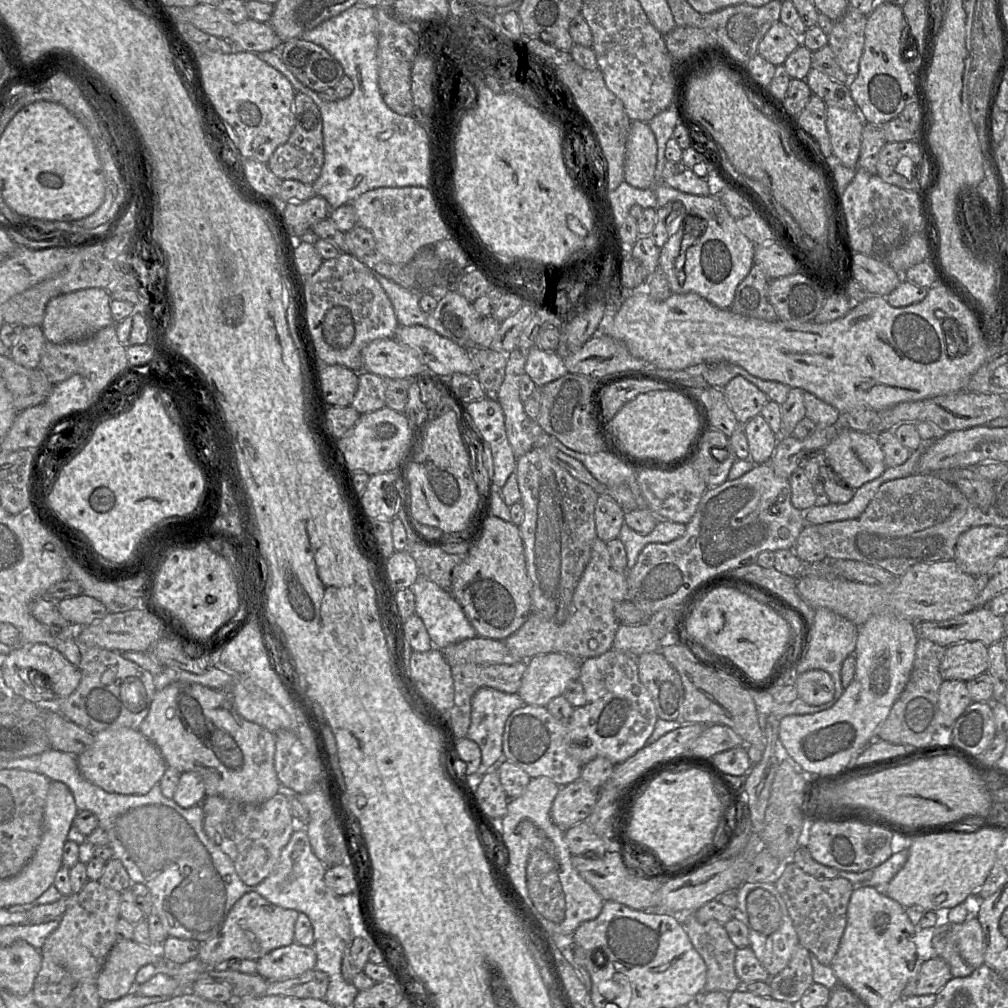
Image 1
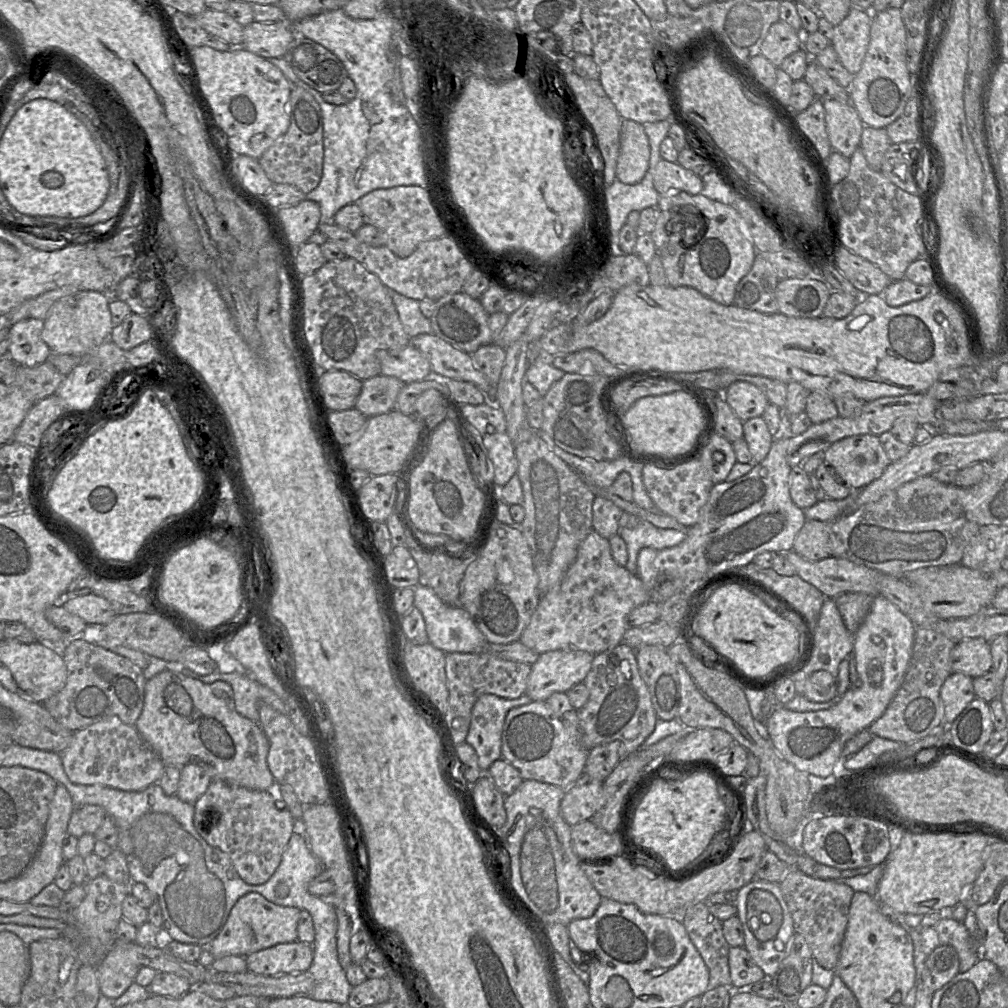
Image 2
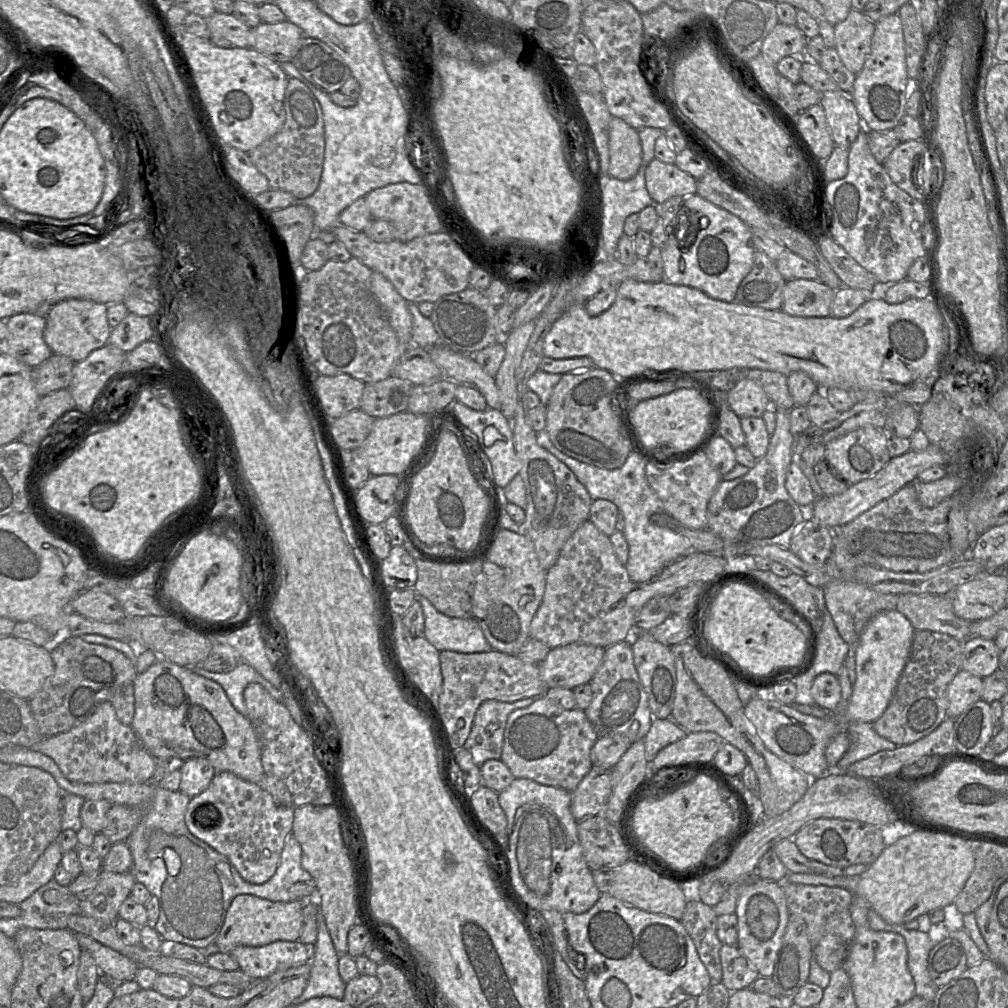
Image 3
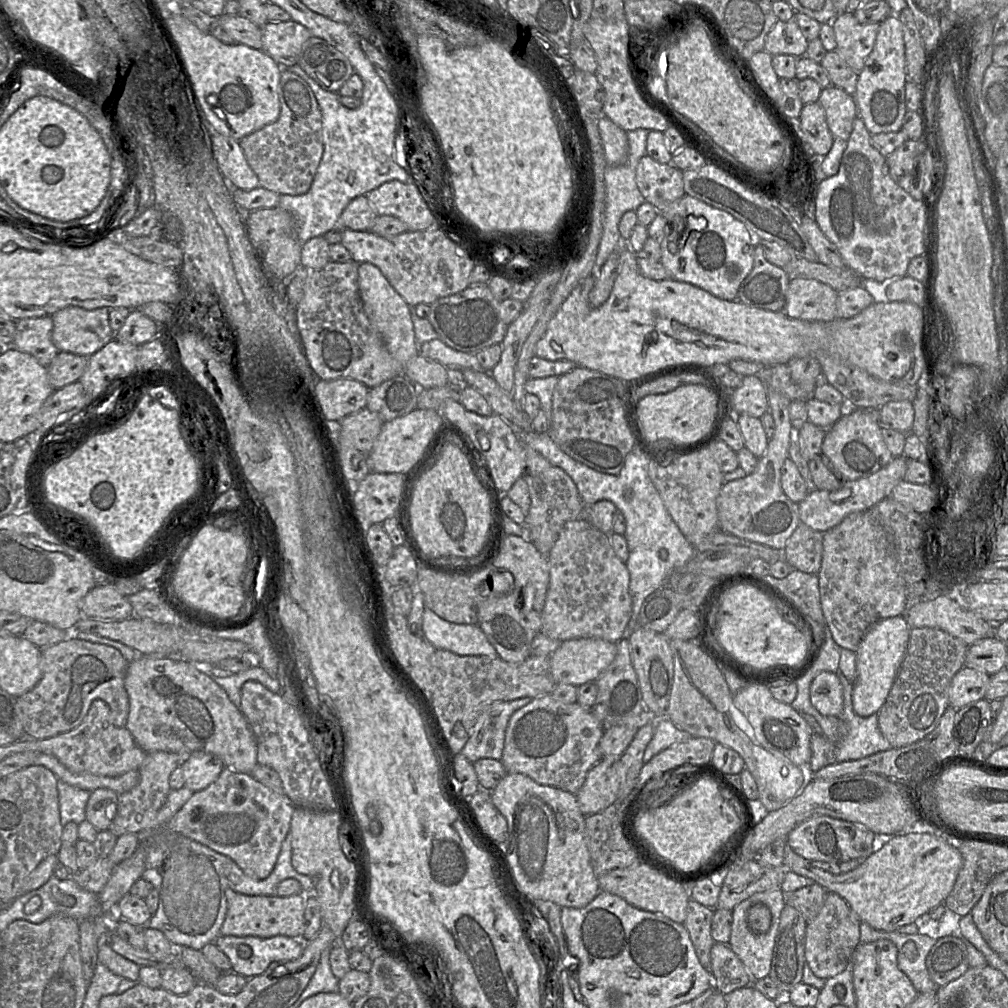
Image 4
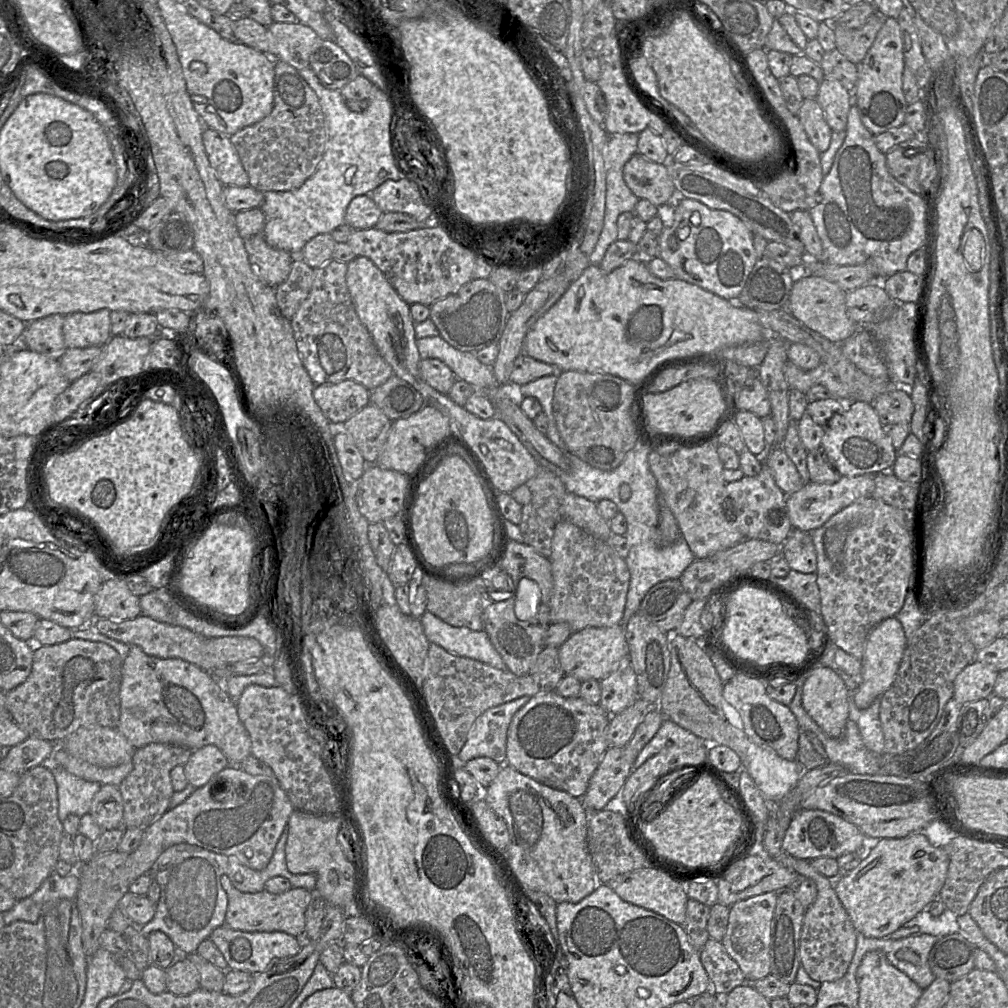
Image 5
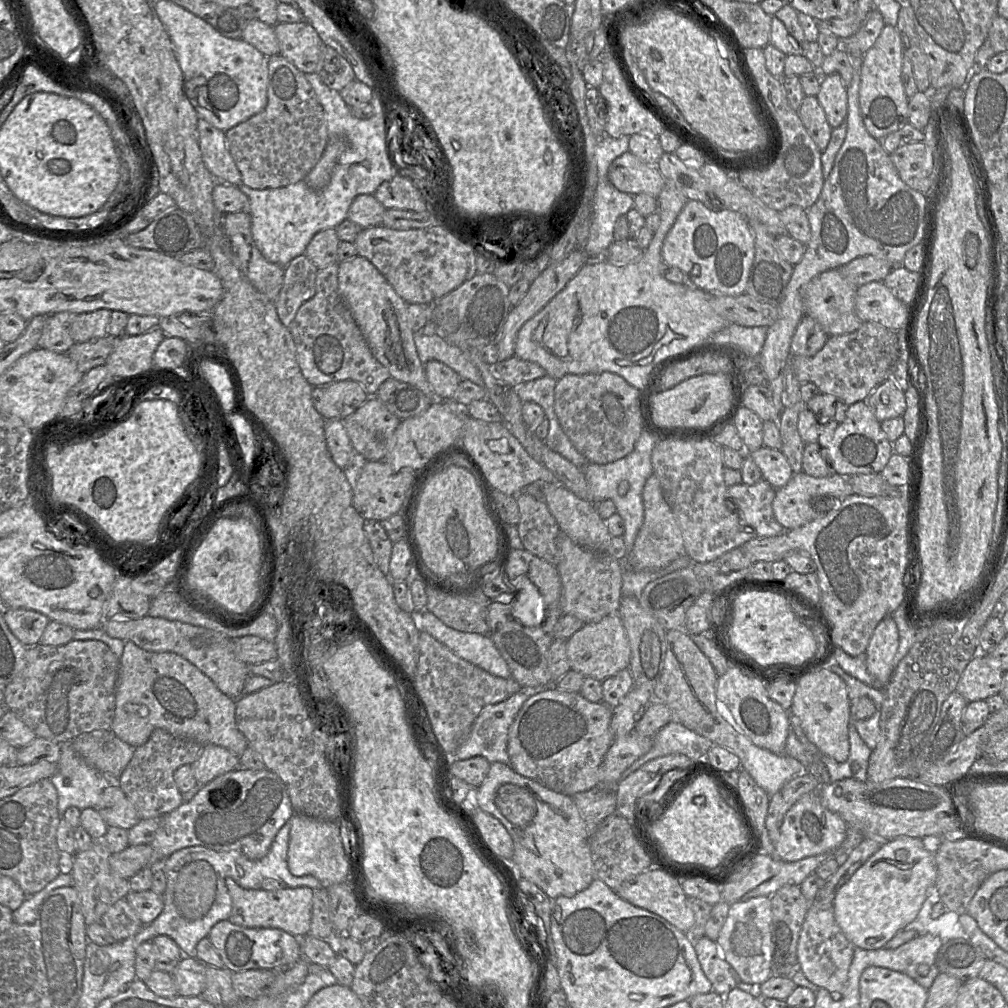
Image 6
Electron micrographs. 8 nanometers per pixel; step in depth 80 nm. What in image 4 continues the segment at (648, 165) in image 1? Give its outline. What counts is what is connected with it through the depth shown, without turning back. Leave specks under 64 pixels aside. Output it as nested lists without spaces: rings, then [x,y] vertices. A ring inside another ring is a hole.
[[[605,115],[599,117],[598,130],[605,150],[607,165],[624,164],[629,151],[627,132]]]

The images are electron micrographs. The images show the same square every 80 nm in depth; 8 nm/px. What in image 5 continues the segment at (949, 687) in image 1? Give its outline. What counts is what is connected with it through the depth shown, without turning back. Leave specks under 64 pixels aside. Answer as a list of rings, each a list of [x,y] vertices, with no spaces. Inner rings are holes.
[[[972,661],[956,677],[953,698],[961,704],[988,699],[993,693],[998,673],[993,666]]]

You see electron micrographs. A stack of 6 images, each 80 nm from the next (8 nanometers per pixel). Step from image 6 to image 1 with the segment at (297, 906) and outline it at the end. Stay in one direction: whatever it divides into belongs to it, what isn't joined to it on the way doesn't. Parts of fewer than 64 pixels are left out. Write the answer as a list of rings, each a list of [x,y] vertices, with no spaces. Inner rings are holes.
[[[256,892],[245,893],[230,909],[221,930],[212,938],[201,942],[196,959],[208,968],[230,958],[257,961],[269,952],[294,942],[294,926],[298,912],[278,907]]]

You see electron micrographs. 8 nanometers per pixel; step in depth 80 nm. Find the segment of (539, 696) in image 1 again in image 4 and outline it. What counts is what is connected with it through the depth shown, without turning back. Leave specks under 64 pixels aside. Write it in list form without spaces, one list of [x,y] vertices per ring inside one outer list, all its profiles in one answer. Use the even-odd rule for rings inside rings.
[[[577,638],[563,641],[550,655],[550,671],[556,684],[579,687],[595,682],[613,662],[617,643],[601,638]]]

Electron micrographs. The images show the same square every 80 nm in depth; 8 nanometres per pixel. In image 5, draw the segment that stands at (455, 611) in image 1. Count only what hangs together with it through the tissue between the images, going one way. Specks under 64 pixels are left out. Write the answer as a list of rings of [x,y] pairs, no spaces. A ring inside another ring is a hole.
[[[425,611],[419,620],[429,643],[435,643],[454,655],[471,658],[497,669],[506,669],[485,630],[473,631],[467,627],[451,626],[429,611]]]

